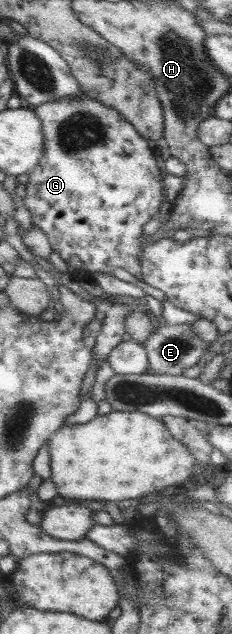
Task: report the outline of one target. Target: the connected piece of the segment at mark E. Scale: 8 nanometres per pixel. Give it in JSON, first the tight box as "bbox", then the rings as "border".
{"bbox":[143,321,209,375],"border":[[[161,321],[143,342],[150,373],[181,375],[184,369],[203,361],[209,342],[193,332],[191,323]]]}

